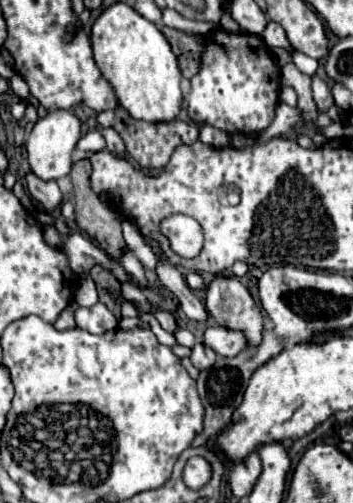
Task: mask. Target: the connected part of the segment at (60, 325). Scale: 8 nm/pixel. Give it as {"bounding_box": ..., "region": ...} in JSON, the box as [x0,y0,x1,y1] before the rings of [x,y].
{"bounding_box":[55,301,77,329],"region":[[[73,301],[63,313],[61,313],[61,317],[57,319],[57,323],[55,323],[55,327],[57,329],[71,329],[71,327],[75,327],[75,309],[77,309],[77,303]]]}

